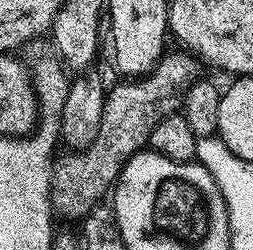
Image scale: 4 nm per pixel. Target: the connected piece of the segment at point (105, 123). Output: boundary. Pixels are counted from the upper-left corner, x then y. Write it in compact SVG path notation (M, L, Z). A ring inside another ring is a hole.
M163 53L158 65L141 80L126 80L114 86L106 99L94 143L83 152L74 152L68 158L59 157L55 161L50 200L59 215L62 213L66 218L81 220L91 208L99 205L105 199L102 197L105 194L107 197L108 191L117 183L126 159L149 143L152 128L156 128L164 116L181 107L183 93L196 78L196 62L189 53L170 53Z

